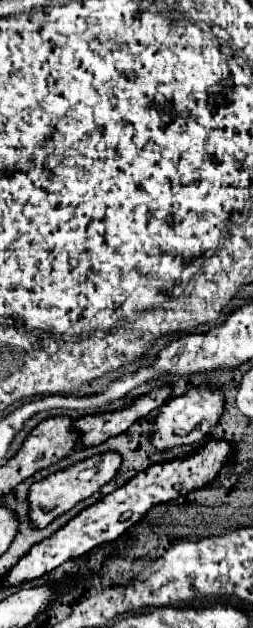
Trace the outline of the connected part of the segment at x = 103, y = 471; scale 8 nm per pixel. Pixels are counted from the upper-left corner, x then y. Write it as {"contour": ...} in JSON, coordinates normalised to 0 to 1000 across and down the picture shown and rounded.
{"contour":[[[411,721],[411,725],[372,725],[324,737],[300,737],[292,744],[261,747],[261,750],[229,750],[206,753],[198,760],[134,769],[111,782],[111,826],[119,826],[119,839],[150,839],[174,842],[190,839],[229,820],[261,817],[269,811],[285,811],[300,801],[364,791],[379,782],[395,782],[403,772],[419,772],[427,766],[451,763],[451,756],[466,753],[474,744],[474,728],[466,721]]]}

